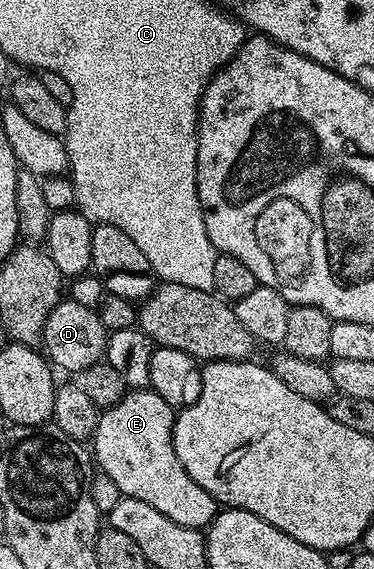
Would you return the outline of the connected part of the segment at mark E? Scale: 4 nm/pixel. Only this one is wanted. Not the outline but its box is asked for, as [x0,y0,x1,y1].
[90,388,218,530]

